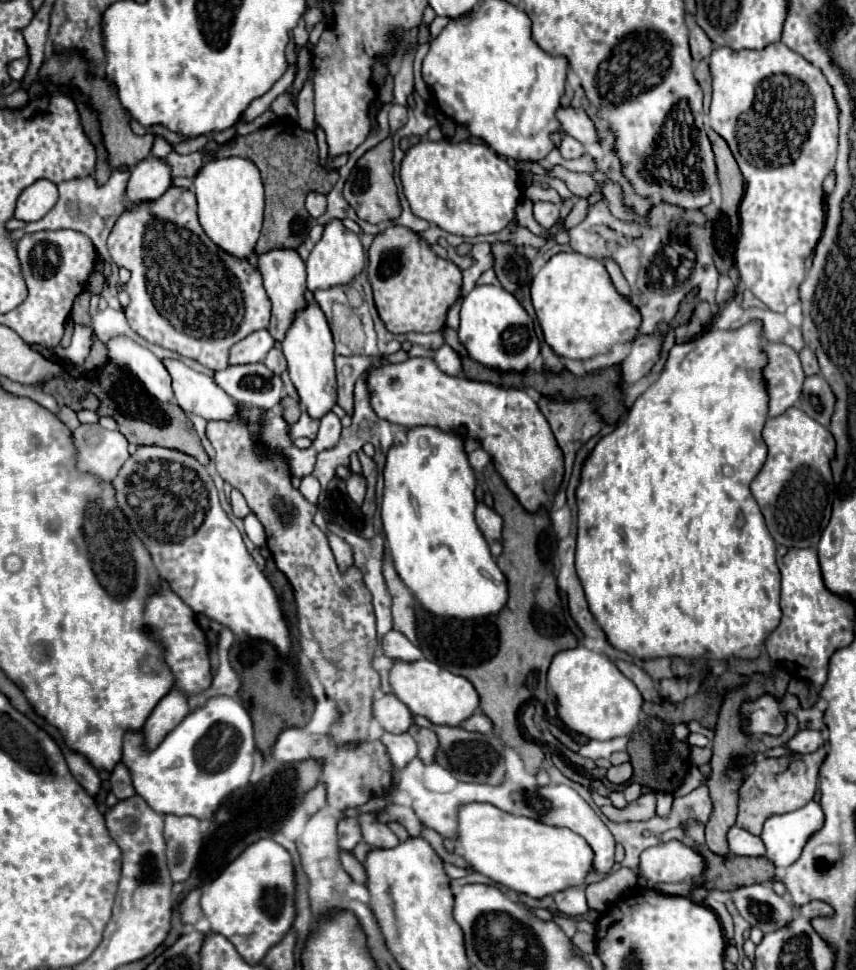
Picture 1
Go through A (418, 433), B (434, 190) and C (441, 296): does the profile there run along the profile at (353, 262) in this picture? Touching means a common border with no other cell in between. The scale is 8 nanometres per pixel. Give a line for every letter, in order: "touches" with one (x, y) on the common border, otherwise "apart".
A: apart
B: apart
C: touches (366, 260)

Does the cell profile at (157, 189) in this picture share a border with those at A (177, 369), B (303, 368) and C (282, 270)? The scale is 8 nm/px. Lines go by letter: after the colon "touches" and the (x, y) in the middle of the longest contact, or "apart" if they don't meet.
A: apart
B: apart
C: apart

